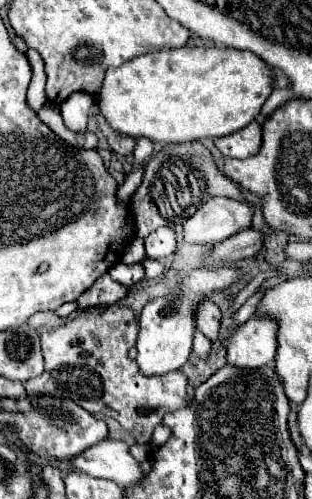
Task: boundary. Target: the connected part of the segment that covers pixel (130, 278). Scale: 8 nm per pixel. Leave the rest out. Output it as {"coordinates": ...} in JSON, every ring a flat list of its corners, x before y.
{"coordinates":[[116,263,110,271,110,277,126,287,132,287,134,283,138,283,144,277,144,267,140,263,136,265,124,265,124,263]]}

